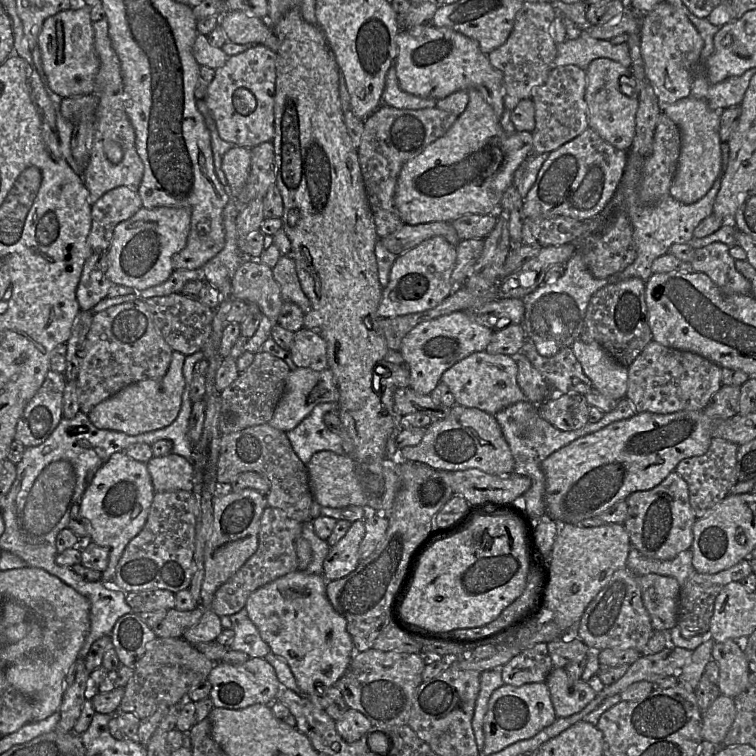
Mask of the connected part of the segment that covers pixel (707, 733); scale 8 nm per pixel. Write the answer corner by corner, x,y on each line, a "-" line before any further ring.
720,694
702,712
702,737
718,746
722,743
736,716
733,698

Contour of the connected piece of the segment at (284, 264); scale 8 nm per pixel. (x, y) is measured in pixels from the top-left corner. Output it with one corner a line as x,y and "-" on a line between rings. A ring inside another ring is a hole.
281,255
272,268
272,273
279,285
283,301
297,304
304,313
312,309
310,300
301,288
293,258

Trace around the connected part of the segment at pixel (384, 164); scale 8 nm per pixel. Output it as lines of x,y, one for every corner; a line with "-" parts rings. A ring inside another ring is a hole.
381,105
364,121
364,132
357,152
379,240
405,224
394,203
397,180
403,166
442,137
457,118
455,114
437,107
411,110

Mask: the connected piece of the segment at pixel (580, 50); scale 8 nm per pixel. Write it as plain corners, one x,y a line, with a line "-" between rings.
582,30
578,38
566,39
557,44
557,56
551,63
551,70
570,64
586,70
589,64
598,58
609,58
623,66
631,66
627,42
614,45
609,40
593,38

